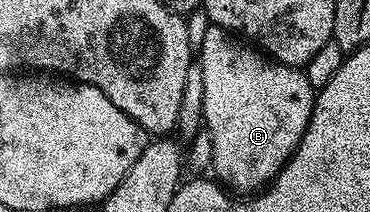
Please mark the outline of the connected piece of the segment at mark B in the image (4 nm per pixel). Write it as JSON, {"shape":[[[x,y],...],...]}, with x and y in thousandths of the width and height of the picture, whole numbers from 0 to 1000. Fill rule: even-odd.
{"shape":[[[568,113],[554,146],[551,198],[530,236],[530,297],[551,330],[551,604],[573,651],[573,764],[568,769],[576,825],[592,868],[614,892],[646,887],[646,910],[686,915],[719,882],[732,849],[751,835],[762,788],[784,755],[784,731],[800,708],[800,689],[822,651],[822,613],[832,613],[832,575],[843,557],[849,514],[851,415],[832,387],[824,335],[816,321],[792,321],[786,302],[757,302],[749,283],[689,236],[673,203],[657,198],[641,165],[624,160],[592,113]]]}

